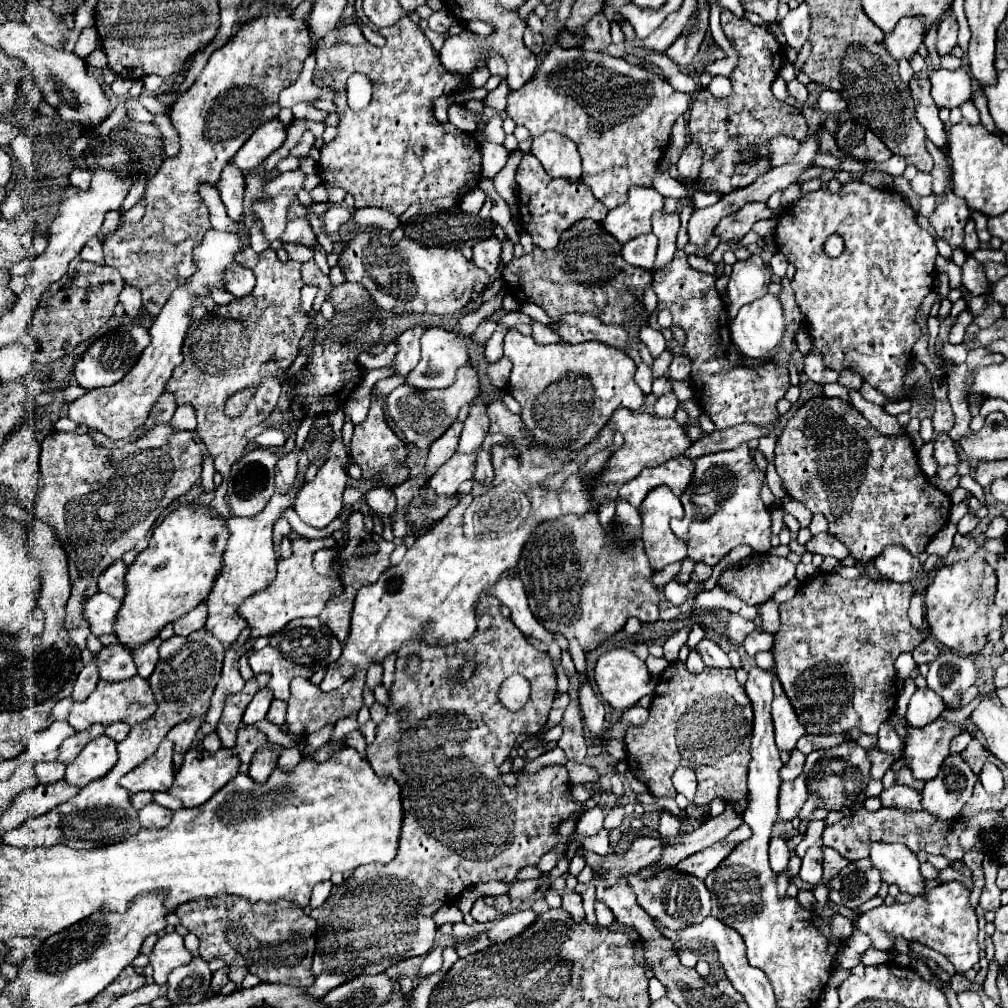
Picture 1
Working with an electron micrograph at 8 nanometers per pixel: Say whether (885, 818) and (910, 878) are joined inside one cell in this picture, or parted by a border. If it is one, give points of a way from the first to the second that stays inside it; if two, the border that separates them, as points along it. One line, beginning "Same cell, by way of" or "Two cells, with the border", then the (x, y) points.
Two cells, with the border (869, 857), (870, 847), (877, 842), (901, 843), (902, 845), (908, 847), (910, 851), (913, 851), (916, 854)

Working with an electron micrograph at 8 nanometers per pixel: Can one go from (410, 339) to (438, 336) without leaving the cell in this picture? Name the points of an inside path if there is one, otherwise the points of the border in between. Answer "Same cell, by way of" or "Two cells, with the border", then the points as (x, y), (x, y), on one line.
Two cells, with the border (406, 375), (410, 373), (410, 371), (412, 371), (414, 367), (417, 367), (418, 363), (420, 362), (420, 339), (422, 333), (425, 331), (425, 328)

